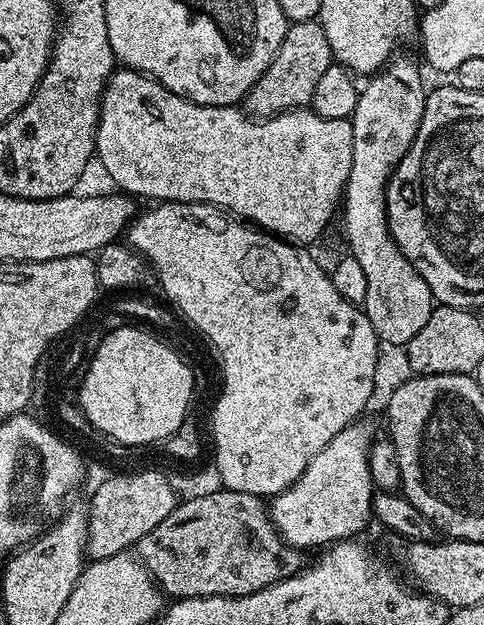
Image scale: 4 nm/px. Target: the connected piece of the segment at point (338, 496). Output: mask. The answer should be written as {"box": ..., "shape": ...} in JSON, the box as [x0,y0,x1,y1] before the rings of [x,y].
{"box":[268,423,375,550],"shape":[[[351,423],[339,434],[335,434],[335,438],[331,438],[331,442],[327,442],[327,446],[323,446],[323,450],[315,454],[315,458],[311,458],[307,470],[303,470],[300,478],[287,490],[272,497],[268,505],[269,516],[273,519],[277,532],[291,547],[308,550],[336,544],[339,540],[347,540],[361,534],[357,532],[363,531],[365,523],[368,520],[370,522],[375,489],[369,473],[369,448],[373,444],[375,433],[371,425],[361,423]]]}

